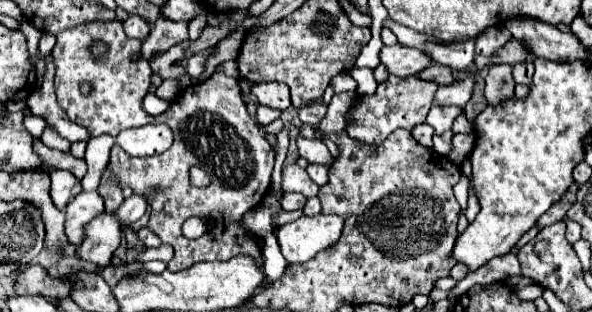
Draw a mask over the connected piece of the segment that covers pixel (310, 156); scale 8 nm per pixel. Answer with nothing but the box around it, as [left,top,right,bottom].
[297,137,333,165]

